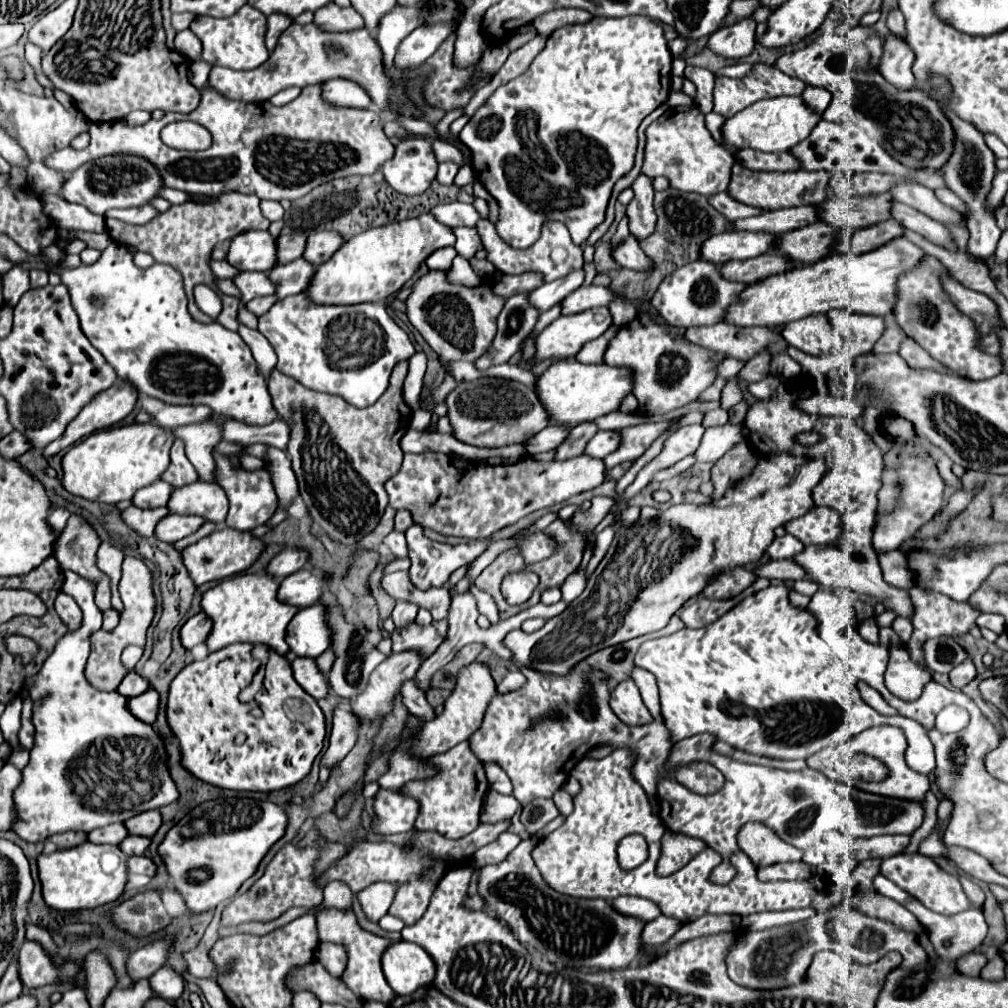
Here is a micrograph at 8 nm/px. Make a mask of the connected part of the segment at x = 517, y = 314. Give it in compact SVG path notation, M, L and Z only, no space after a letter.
M519 293L507 299L499 319L497 319L497 335L489 351L475 361L475 367L487 369L493 365L507 363L521 347L523 339L533 331L541 311L527 303L529 293Z

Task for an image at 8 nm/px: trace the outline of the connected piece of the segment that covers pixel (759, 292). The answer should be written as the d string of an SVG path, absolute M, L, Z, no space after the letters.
M893 239L891 243L879 247L877 251L861 253L861 255L851 255L851 253L831 253L827 259L821 259L815 265L809 267L797 267L789 273L773 275L767 277L755 285L749 285L741 297L737 299L735 305L729 307L725 321L739 325L739 327L751 327L751 325L763 325L763 327L775 327L775 325L785 325L795 319L803 319L809 315L817 313L827 313L829 309L849 309L855 313L863 315L889 315L895 309L897 303L897 279L901 273L911 271L913 267L919 265L919 261L925 257L925 251L913 245L909 239Z

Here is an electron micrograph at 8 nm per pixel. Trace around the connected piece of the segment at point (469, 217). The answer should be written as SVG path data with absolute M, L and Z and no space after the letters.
M461 201L437 205L429 213L447 227L475 227L475 223L481 219L473 205Z

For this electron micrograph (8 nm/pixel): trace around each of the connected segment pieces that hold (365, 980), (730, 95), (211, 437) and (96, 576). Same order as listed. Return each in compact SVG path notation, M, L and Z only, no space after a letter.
M337 909L321 911L317 915L319 939L321 941L343 943L347 947L349 963L347 963L347 969L341 975L341 979L343 979L343 983L347 983L347 987L351 991L355 991L355 995L359 995L361 999L375 999L375 1001L381 1001L381 1003L389 1005L393 1001L395 993L389 987L389 983L385 981L385 977L383 977L383 971L381 971L381 953L383 953L383 949L387 949L387 945L391 941L385 939L385 937L377 937L377 935L371 935L371 933L363 931L357 921L351 925L351 919L357 919L357 917L351 917L351 911L337 911Z
M757 63L752 69L752 72L747 76L747 79L729 79L729 77L717 77L715 79L715 91L713 91L713 111L719 113L721 117L729 119L733 117L737 111L749 107L755 101L761 99L771 99L771 97L781 97L781 95L801 95L805 89L805 83L785 75L783 71L779 71L777 67Z
M214 414L208 421L173 429L173 433L185 443L185 453L203 481L213 481L215 462L212 450L222 440L222 424L227 420L226 416Z
M71 515L67 527L63 529L63 541L55 543L55 559L61 569L75 571L81 577L87 577L97 583L97 607L107 611L111 607L109 579L97 567L97 547L101 539L95 529L79 515Z

